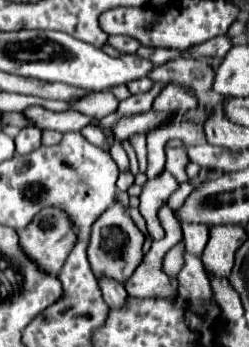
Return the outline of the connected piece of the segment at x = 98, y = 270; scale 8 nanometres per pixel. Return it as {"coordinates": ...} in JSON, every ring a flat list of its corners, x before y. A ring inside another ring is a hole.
{"coordinates":[[114,202,92,226,90,244,88,244,88,260,94,274,108,276,118,282,126,282,126,278,130,278,132,272,142,262,142,244,144,244,144,234,138,230,128,210,120,202]]}

